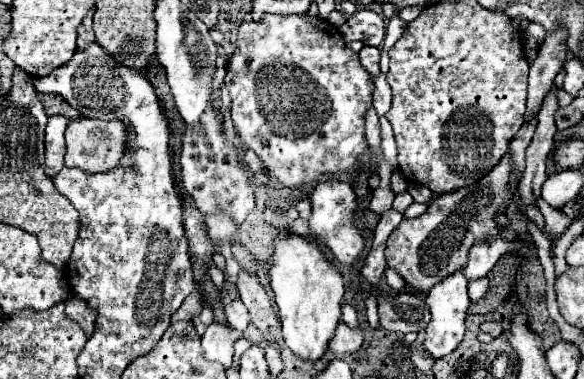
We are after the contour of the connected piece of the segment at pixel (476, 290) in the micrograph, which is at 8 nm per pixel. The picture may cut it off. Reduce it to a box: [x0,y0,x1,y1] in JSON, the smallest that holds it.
[468,278,488,302]

